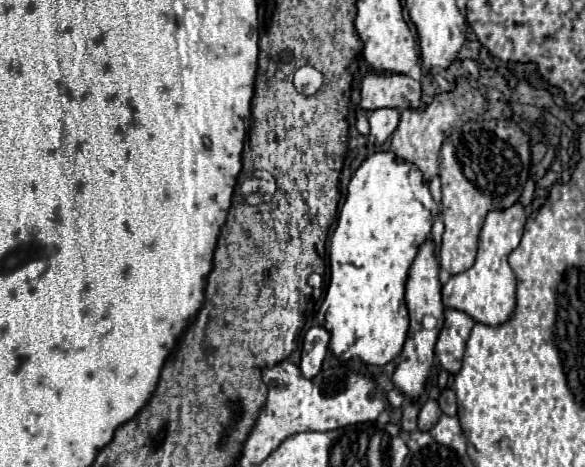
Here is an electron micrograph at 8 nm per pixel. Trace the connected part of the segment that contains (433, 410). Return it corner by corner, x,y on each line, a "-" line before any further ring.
427,401
419,411
419,421
417,421
419,431
429,431
437,423
439,415
441,415
441,409
439,409
437,401

